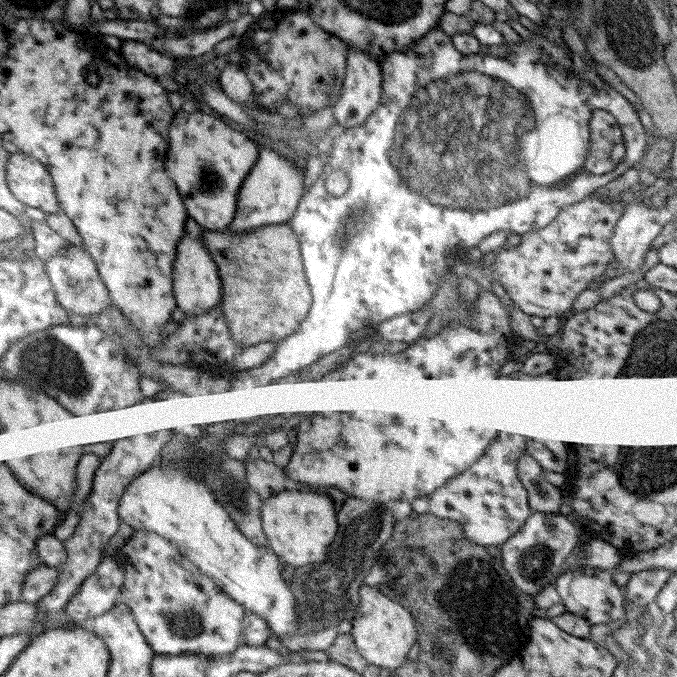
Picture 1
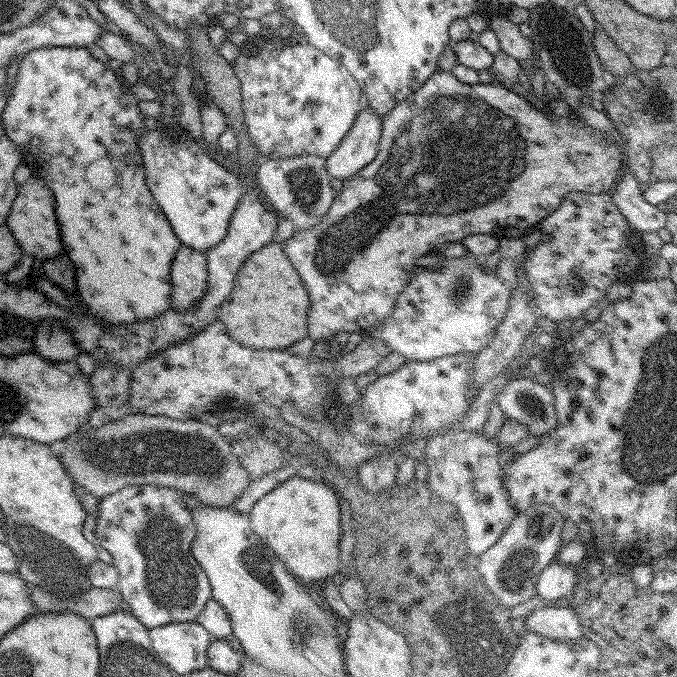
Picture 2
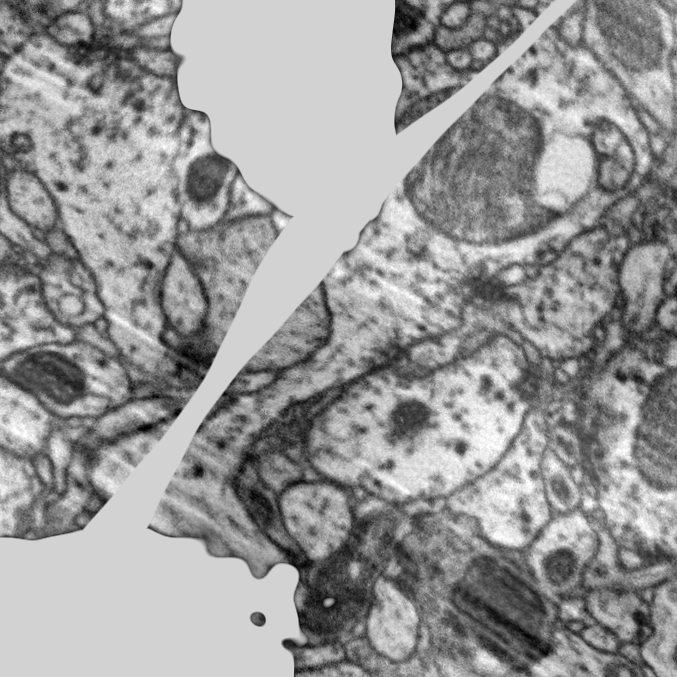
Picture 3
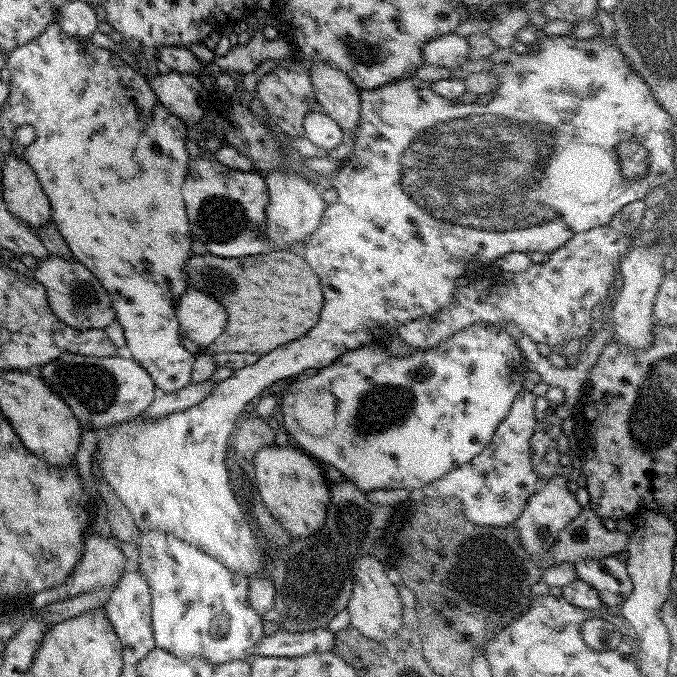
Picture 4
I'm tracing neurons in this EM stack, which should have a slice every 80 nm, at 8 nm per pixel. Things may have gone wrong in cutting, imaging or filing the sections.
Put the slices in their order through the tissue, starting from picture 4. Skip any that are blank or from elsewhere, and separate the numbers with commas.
4, 3, 1, 2

